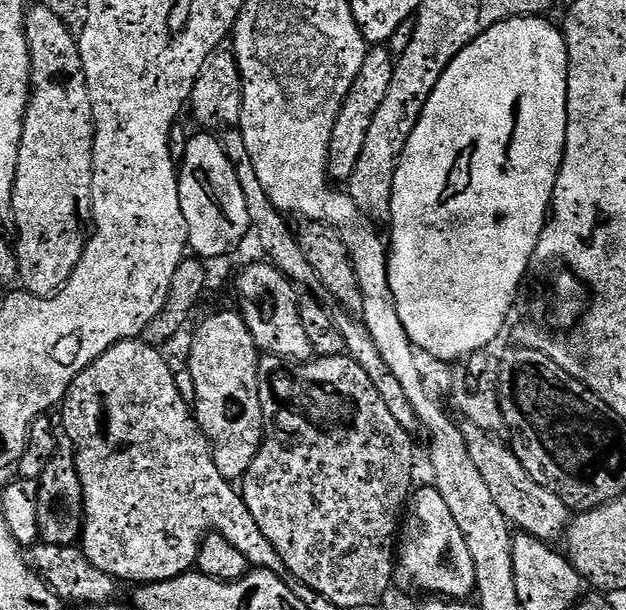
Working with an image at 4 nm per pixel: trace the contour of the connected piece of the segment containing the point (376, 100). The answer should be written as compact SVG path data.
M384 46L369 47L362 62L362 70L358 70L358 78L354 86L350 86L350 94L340 108L338 118L334 122L334 130L330 134L329 181L347 182L354 174L354 166L358 166L358 158L362 158L362 146L366 146L366 130L370 130L370 122L374 122L374 114L378 114L378 106L382 106L382 98L386 98L386 90L390 90L394 56L391 56L388 50Z

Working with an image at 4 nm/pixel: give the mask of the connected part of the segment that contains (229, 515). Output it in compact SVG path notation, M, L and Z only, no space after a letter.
M142 338L118 342L114 346L110 346L110 350L106 350L106 354L99 356L85 372L76 376L62 401L64 432L68 435L69 442L72 443L73 450L71 449L71 451L74 453L76 469L84 487L84 530L82 533L84 557L94 566L98 566L98 570L115 576L117 581L133 580L136 586L157 584L163 580L178 578L185 572L193 571L200 553L200 543L209 534L219 534L224 536L226 542L233 544L237 550L242 550L242 554L246 554L249 565L253 569L277 574L283 573L285 567L278 550L274 550L270 538L266 538L266 534L262 534L262 530L258 528L258 522L254 522L254 514L250 514L243 495L237 489L236 492L232 489L235 488L233 481L222 478L222 474L214 462L212 447L202 434L189 401L188 404L184 401L184 396L180 393L179 386L176 385L176 376L172 373L167 358L160 352L163 351L159 347L146 343Z

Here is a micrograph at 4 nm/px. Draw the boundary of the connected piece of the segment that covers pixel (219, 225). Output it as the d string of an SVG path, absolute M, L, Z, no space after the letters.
M192 136L184 148L184 157L178 160L178 198L182 208L182 218L186 218L188 242L197 257L211 262L215 256L224 256L236 243L243 241L248 233L249 220L247 202L244 197L245 185L238 182L229 158L223 152L223 145L212 136Z

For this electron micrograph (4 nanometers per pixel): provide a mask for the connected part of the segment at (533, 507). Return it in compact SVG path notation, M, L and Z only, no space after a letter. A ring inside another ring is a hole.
M465 423L462 428L466 438L466 450L470 450L470 458L474 458L474 466L478 466L478 474L490 486L490 494L494 494L494 502L498 502L498 510L507 518L509 525L517 529L525 528L524 532L532 538L548 538L563 533L570 523L570 510L546 486L538 486L534 478L522 466L522 462L507 443L500 441L499 435L482 430L478 426Z

